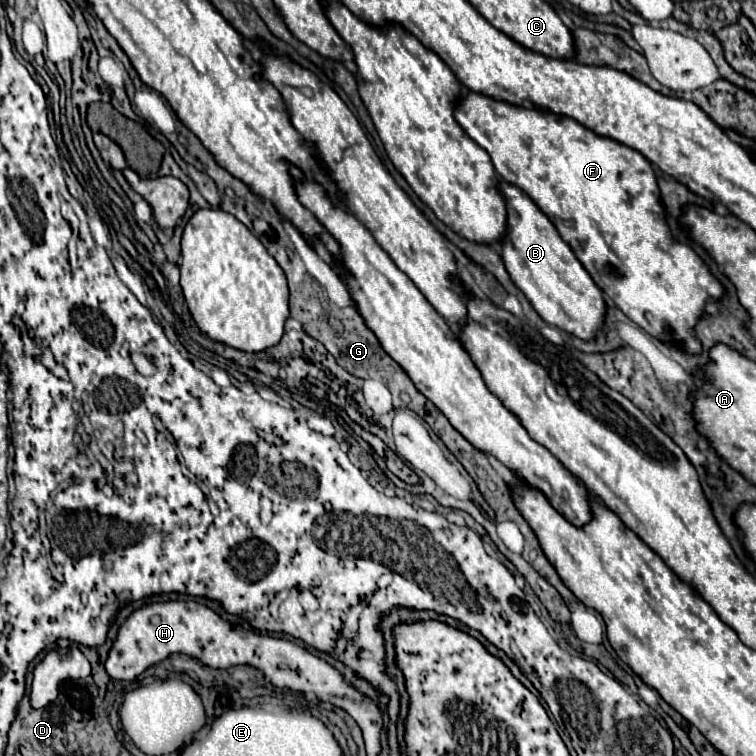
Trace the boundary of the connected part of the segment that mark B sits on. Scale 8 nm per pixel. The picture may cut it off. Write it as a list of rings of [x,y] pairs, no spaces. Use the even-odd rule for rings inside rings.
[[[499,180],[497,190],[507,206],[507,234],[501,240],[501,258],[513,284],[527,296],[531,306],[547,324],[583,340],[593,338],[597,328],[603,326],[605,316],[601,290],[575,258],[569,244],[563,242],[551,220],[521,188]]]

